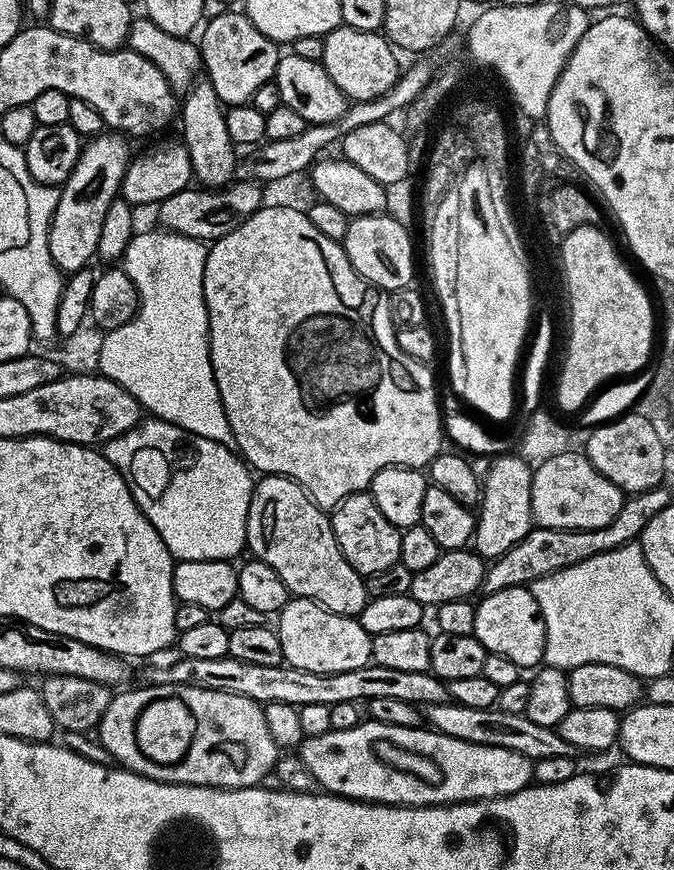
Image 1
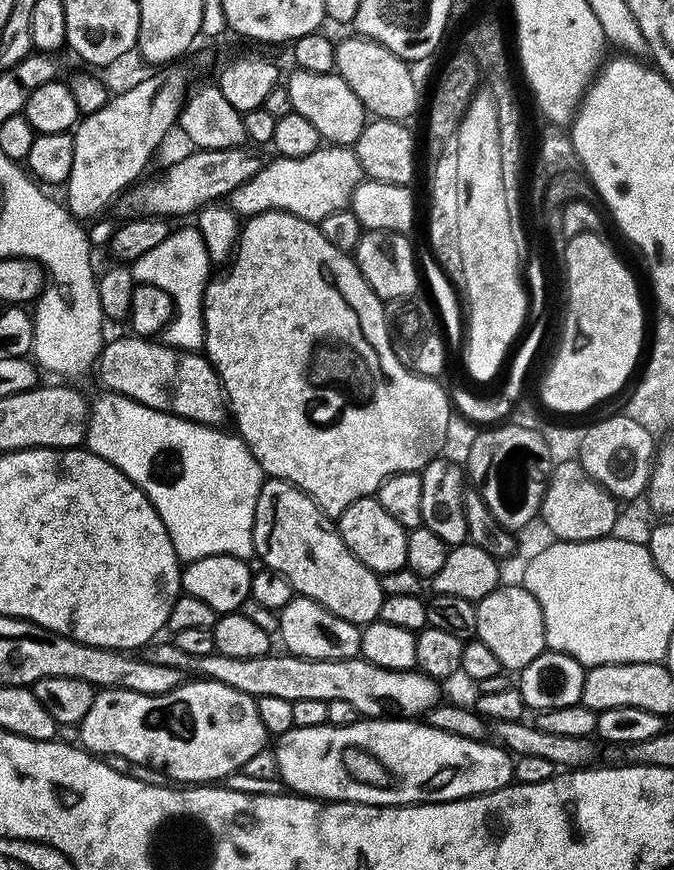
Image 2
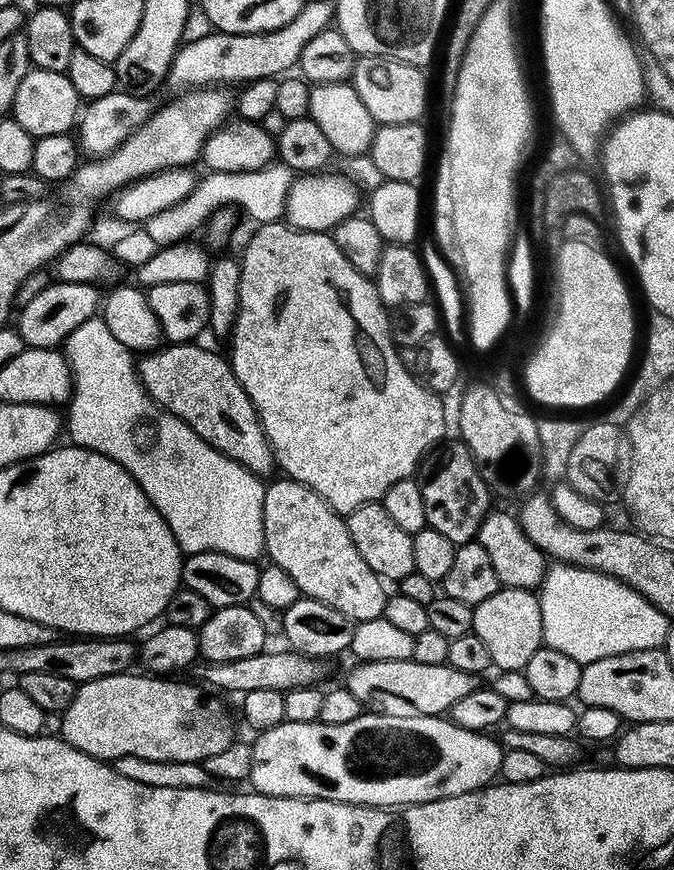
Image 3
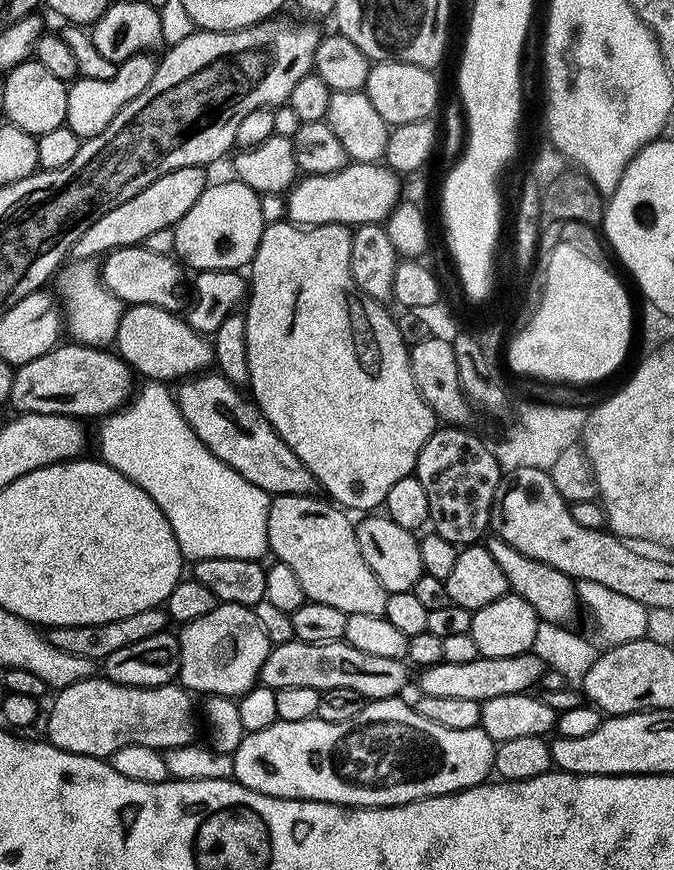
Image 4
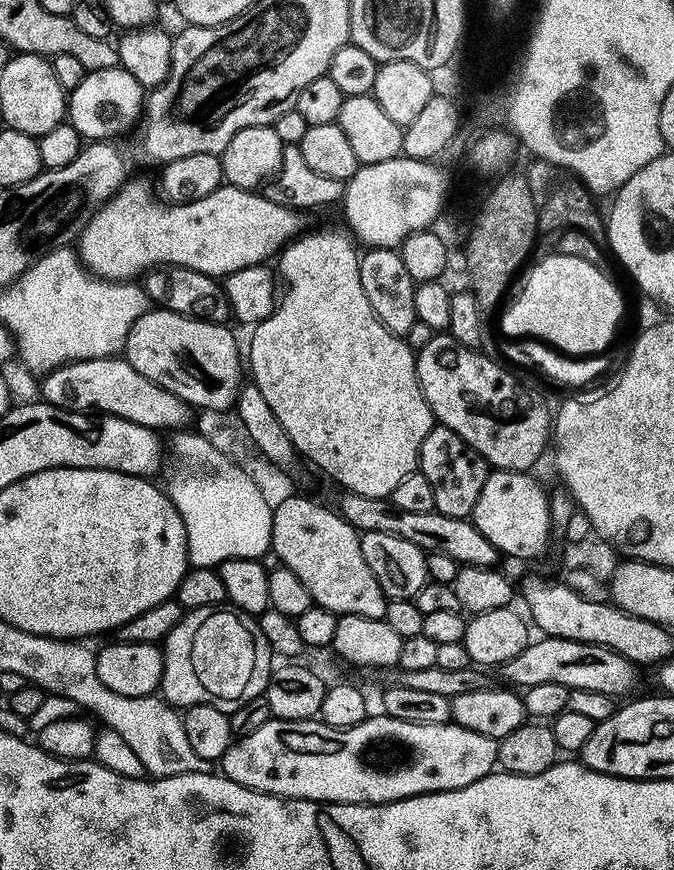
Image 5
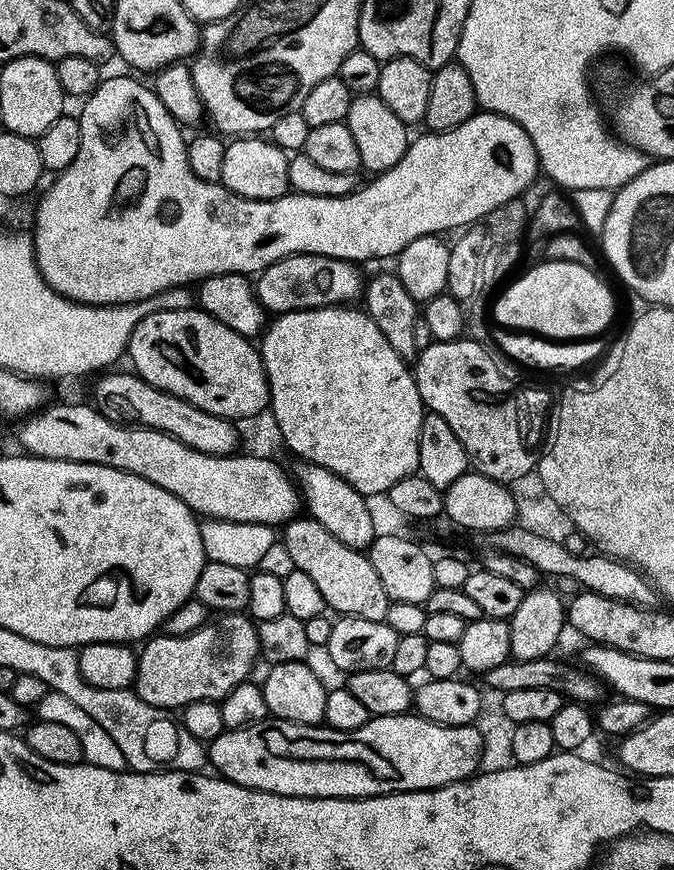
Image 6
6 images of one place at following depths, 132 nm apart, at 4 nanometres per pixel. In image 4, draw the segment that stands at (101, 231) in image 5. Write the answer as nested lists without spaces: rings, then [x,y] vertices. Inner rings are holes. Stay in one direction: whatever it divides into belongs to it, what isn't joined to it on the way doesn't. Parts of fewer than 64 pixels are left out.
[[[235,178],[221,184],[212,182],[176,223],[175,255],[192,270],[240,270],[243,264],[251,265],[265,227],[261,197],[256,191]]]

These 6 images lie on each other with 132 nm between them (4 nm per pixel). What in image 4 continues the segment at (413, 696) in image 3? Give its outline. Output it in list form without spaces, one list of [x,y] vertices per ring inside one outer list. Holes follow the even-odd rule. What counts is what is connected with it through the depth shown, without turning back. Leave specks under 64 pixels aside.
[[[533,651],[514,654],[510,658],[479,656],[474,662],[444,662],[423,669],[419,673],[419,691],[434,698],[474,698],[483,702],[502,698],[502,694],[531,693],[541,683],[545,671],[545,662]]]

